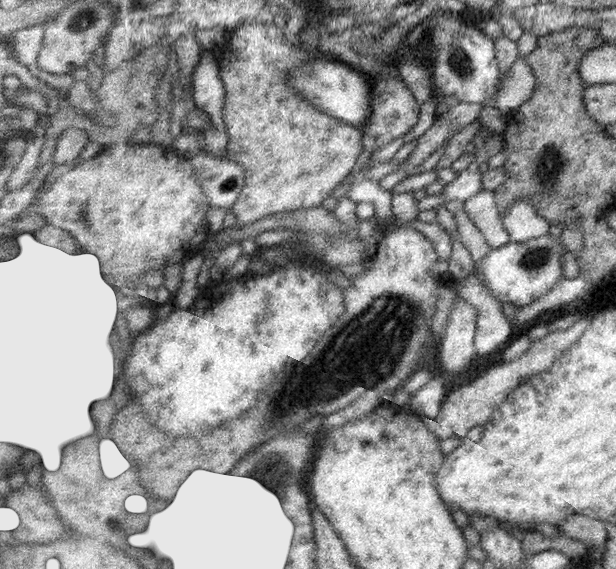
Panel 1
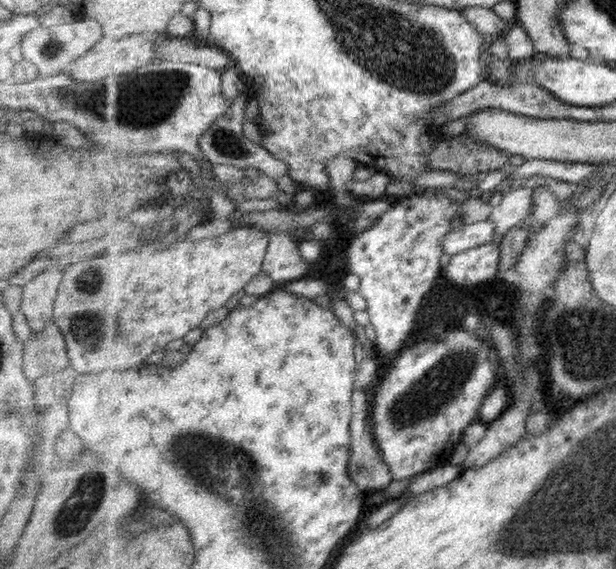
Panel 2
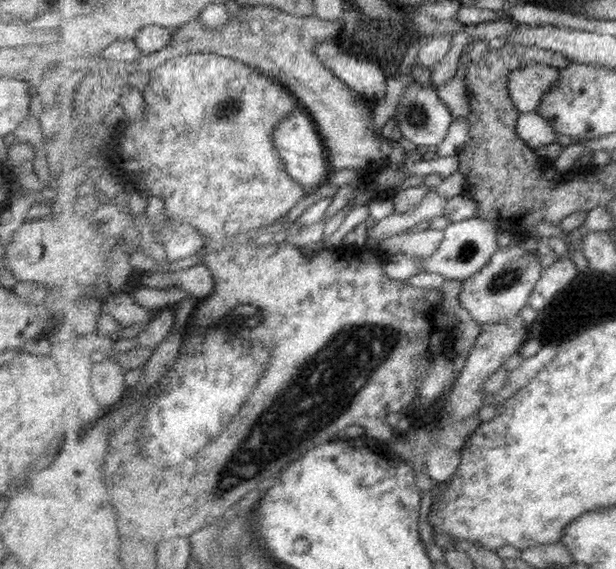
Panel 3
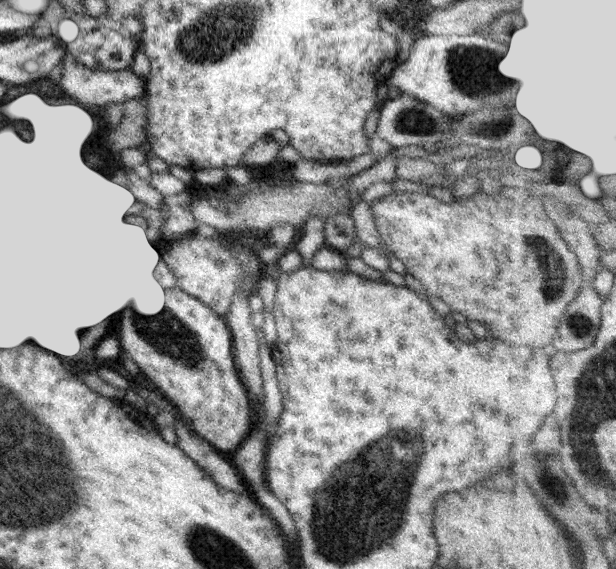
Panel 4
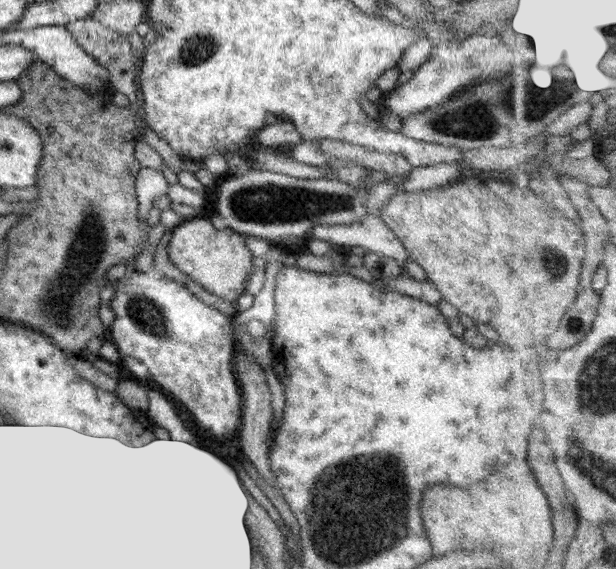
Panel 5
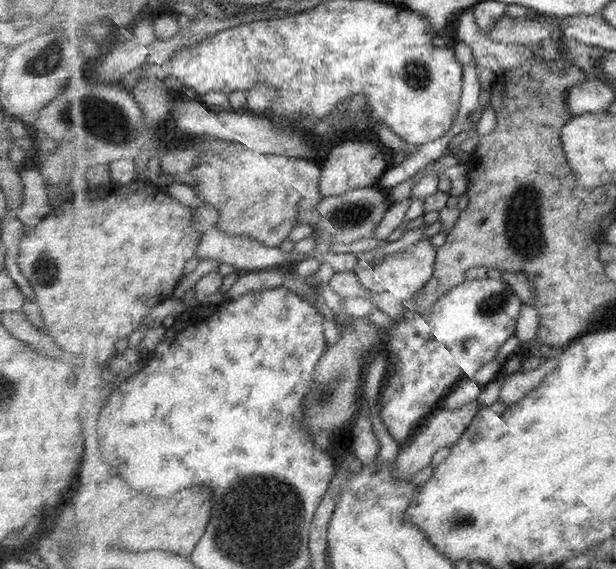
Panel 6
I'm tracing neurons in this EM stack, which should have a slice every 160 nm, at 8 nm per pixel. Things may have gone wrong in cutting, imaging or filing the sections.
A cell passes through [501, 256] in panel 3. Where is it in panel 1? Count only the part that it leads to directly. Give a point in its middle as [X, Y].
[518, 274]

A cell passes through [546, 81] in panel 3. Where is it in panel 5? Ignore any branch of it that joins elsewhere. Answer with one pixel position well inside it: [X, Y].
[0, 94]

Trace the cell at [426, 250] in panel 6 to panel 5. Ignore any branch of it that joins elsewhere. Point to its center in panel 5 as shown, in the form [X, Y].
[218, 260]

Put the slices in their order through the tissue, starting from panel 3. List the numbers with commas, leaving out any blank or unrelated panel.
3, 1, 6, 5, 4, 2

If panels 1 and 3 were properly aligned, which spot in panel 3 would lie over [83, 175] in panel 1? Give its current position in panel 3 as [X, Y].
[29, 227]

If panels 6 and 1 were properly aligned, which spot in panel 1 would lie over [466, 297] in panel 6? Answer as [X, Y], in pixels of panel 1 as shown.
[489, 263]

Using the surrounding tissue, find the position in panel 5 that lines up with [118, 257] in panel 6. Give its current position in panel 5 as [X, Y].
[485, 241]

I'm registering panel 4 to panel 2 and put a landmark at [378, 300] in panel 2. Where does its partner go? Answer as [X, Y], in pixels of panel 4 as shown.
[252, 273]

